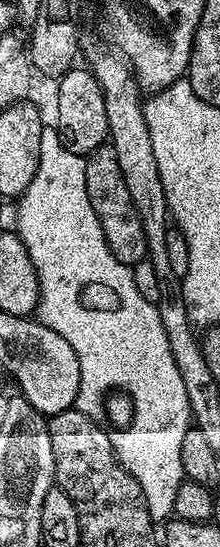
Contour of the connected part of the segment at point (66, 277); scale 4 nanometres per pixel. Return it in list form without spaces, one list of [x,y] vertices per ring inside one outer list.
[[[43,127],[36,178],[32,178],[28,190],[24,190],[16,200],[16,231],[32,258],[32,266],[36,266],[37,319],[44,326],[56,330],[56,334],[60,334],[60,338],[64,338],[64,342],[68,342],[68,346],[76,350],[76,359],[80,362],[80,390],[76,401],[78,411],[85,416],[97,417],[100,412],[100,398],[111,390],[125,392],[131,398],[133,418],[124,429],[115,429],[111,433],[113,450],[118,461],[140,486],[150,519],[164,522],[174,513],[176,491],[185,479],[180,450],[183,448],[184,436],[192,424],[190,403],[184,382],[181,381],[180,370],[176,370],[172,350],[168,350],[168,334],[164,334],[164,322],[160,322],[158,305],[140,296],[136,282],[133,281],[133,267],[120,263],[116,254],[108,250],[100,218],[96,218],[96,210],[92,210],[92,202],[88,202],[85,173],[85,159],[72,154],[62,145],[57,127]]]

